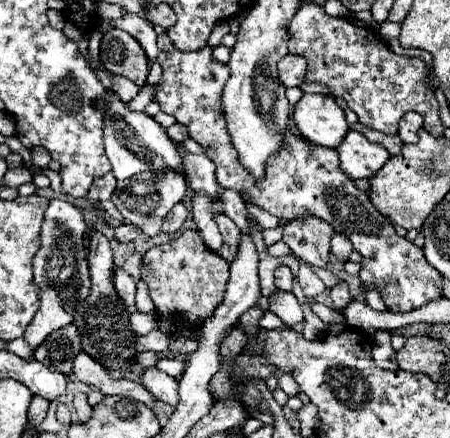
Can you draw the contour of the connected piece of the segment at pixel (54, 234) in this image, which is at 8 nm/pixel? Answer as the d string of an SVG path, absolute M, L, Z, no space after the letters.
M51 200L45 222L41 230L41 250L33 260L35 284L41 288L41 308L35 314L33 322L25 330L25 340L35 350L53 330L63 328L73 322L75 304L85 300L91 290L89 268L87 268L87 250L83 248L83 232L87 224L79 208L71 206L65 200Z

